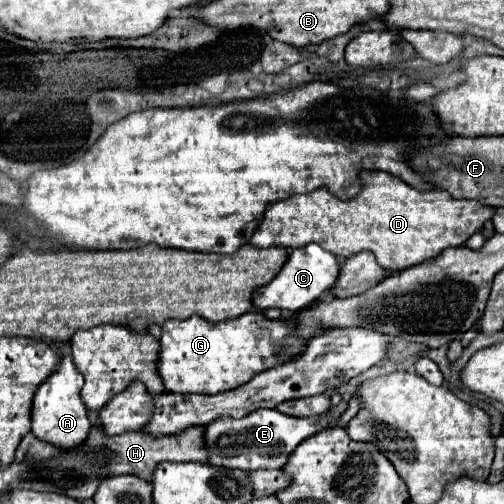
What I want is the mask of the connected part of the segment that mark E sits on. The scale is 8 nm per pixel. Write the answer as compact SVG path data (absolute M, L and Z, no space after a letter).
M260 408L244 418L216 418L204 428L204 448L208 452L210 466L258 470L258 468L282 468L288 454L308 436L328 428L330 422L322 416L294 418L274 408Z

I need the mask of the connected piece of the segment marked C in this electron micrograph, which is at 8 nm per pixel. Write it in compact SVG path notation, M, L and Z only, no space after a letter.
M308 244L304 248L292 250L288 262L282 266L278 276L254 292L252 302L256 308L280 308L284 312L298 312L306 306L312 306L320 300L324 292L328 292L340 276L340 262L336 254L320 248L318 244Z

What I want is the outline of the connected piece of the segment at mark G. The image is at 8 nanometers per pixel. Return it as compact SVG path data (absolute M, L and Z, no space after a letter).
M246 312L240 318L226 322L208 322L200 316L188 320L166 320L162 324L160 352L156 360L156 372L164 382L168 392L200 392L200 394L218 394L246 384L254 374L274 368L290 358L302 354L306 344L296 338L294 324L290 320L268 320L262 312Z

